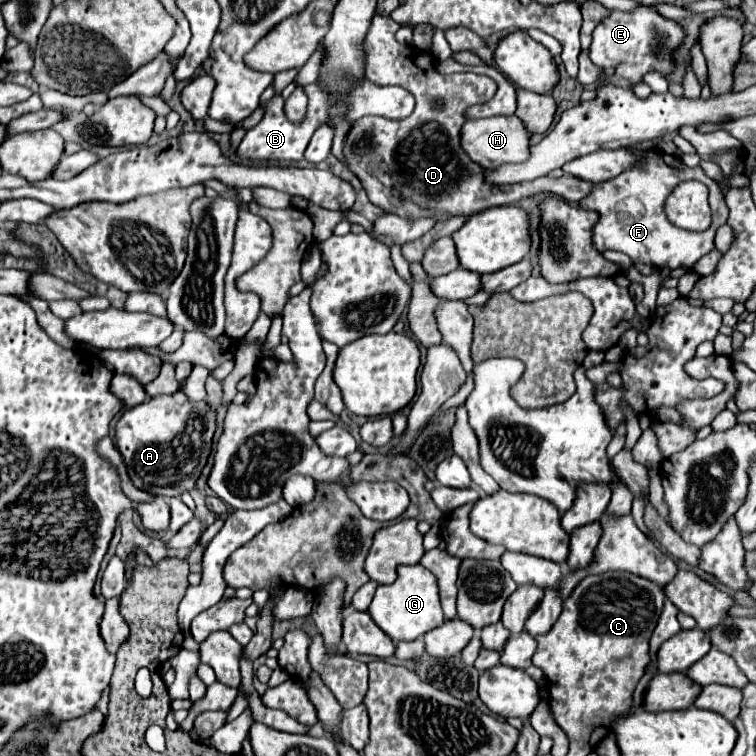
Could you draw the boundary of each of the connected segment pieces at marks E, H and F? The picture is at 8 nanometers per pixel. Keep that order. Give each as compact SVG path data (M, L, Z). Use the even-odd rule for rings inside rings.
M637 7L633 11L617 11L611 9L609 15L595 27L593 43L589 47L589 57L599 69L615 67L613 75L601 73L597 87L601 85L617 85L625 89L633 89L633 85L643 83L643 77L651 71L661 73L665 79L675 71L675 49L679 49L685 41L685 29L673 19L659 15L653 7Z
M489 117L489 119L469 119L461 129L461 147L483 169L499 167L503 163L521 163L529 153L529 135L523 123L515 117Z
M655 149L639 151L639 153L643 153L647 157L645 163L641 163L605 183L597 183L593 187L593 191L585 199L579 201L579 205L583 209L599 213L599 221L593 227L593 243L599 251L605 251L605 249L621 251L621 253L629 255L633 263L647 263L657 269L661 269L661 267L691 269L705 253L709 253L713 249L715 231L717 231L717 227L721 227L727 221L729 209L725 205L723 193L721 193L719 185L705 175L705 171L701 167L691 169L679 157L663 155L661 151L655 151ZM689 179L701 181L709 187L713 221L711 221L711 227L703 233L681 231L679 227L671 225L665 219L665 215L659 215L659 205L663 205L663 201L673 191L673 187L677 183L689 181Z

